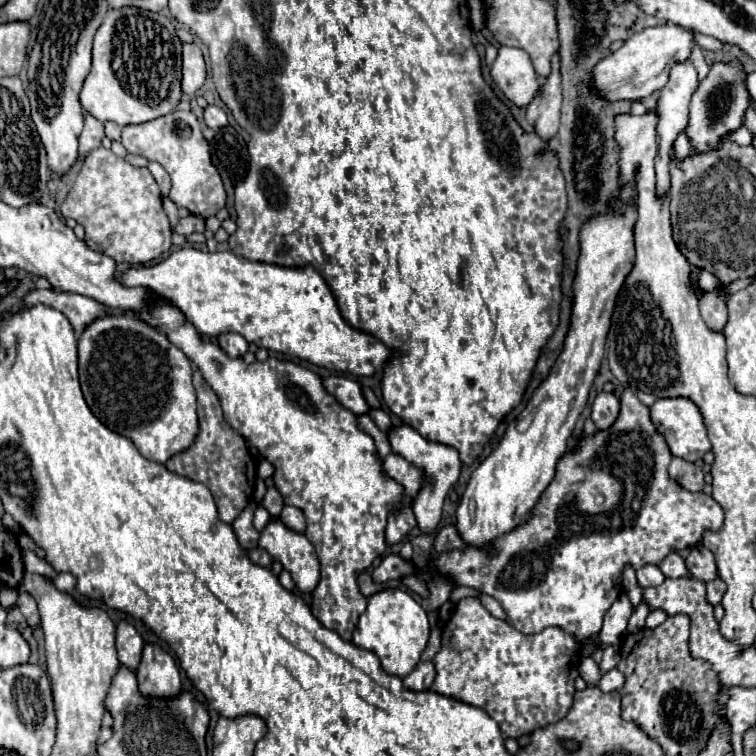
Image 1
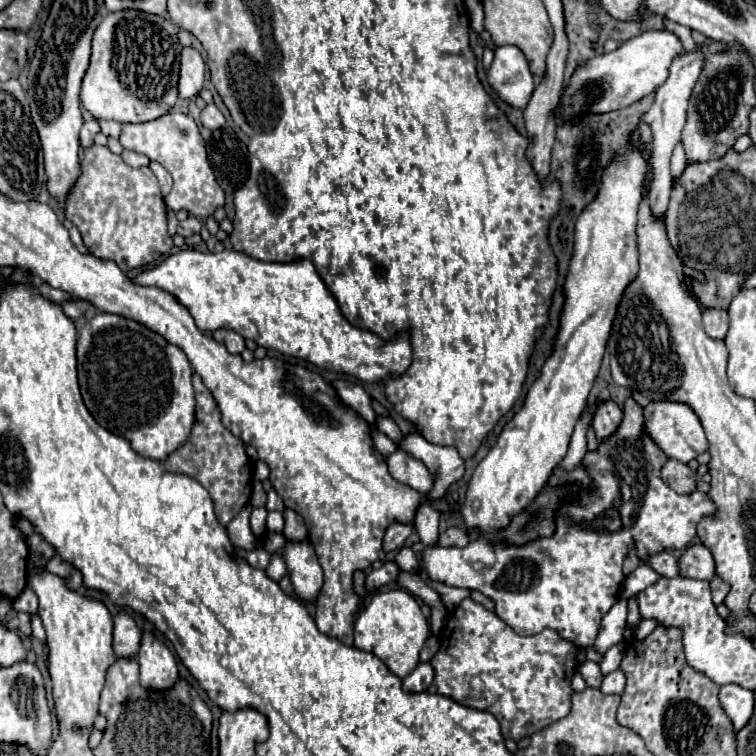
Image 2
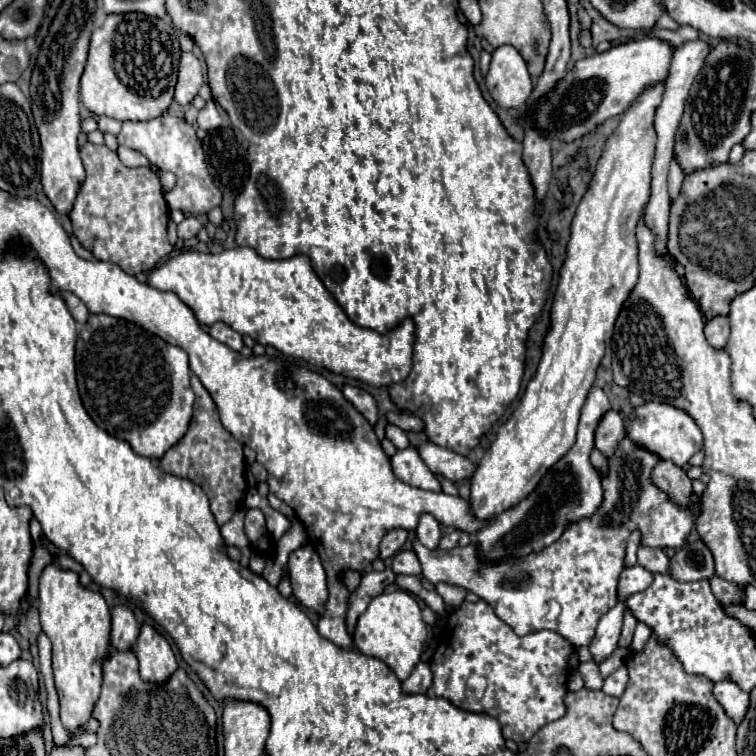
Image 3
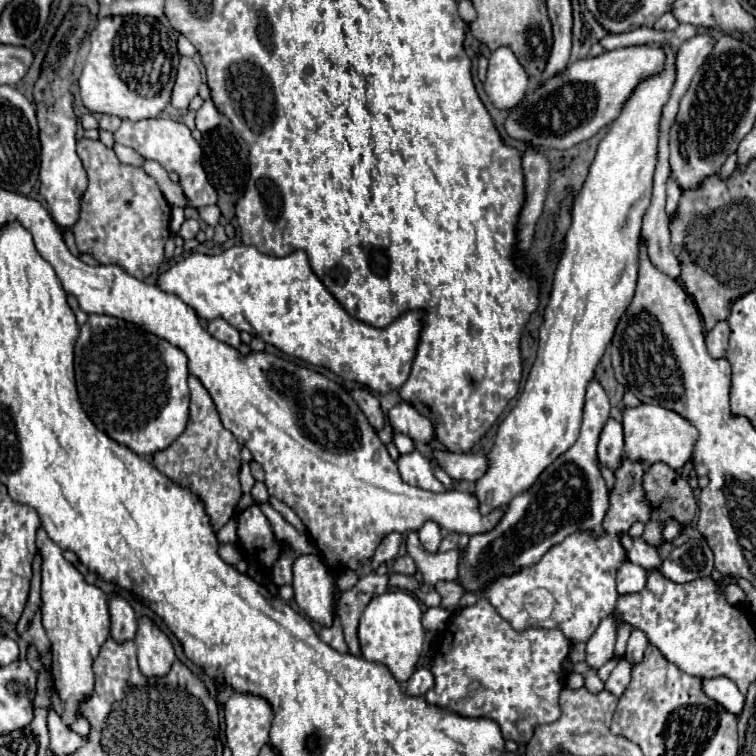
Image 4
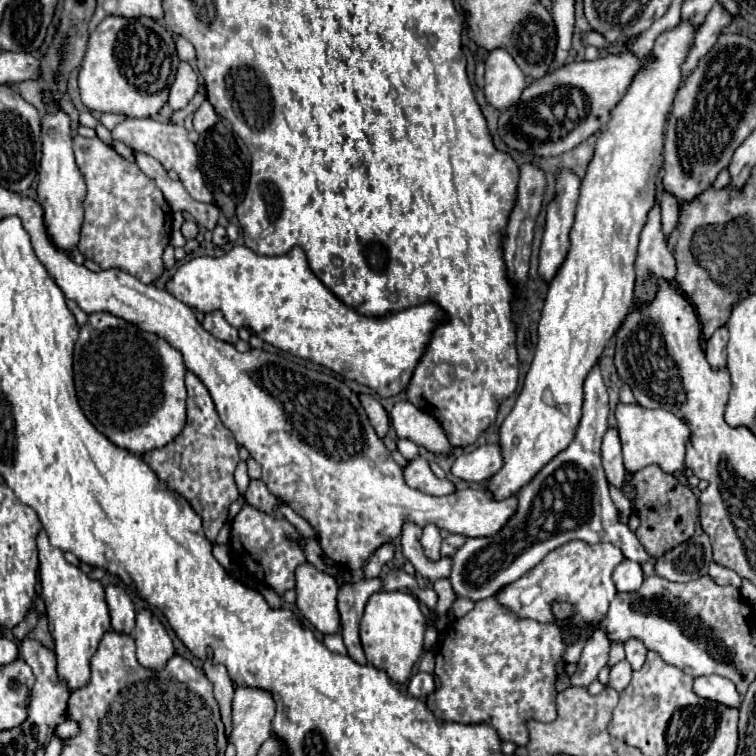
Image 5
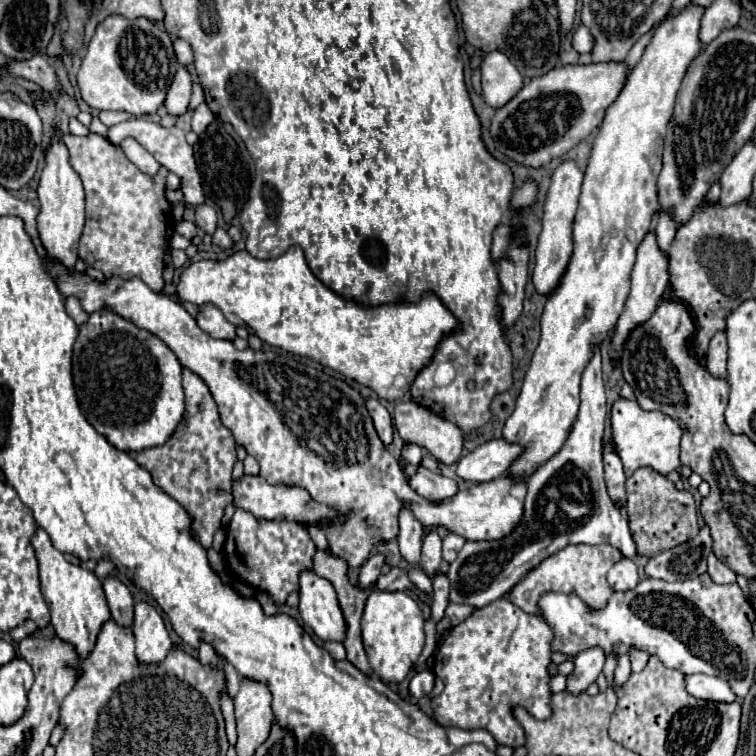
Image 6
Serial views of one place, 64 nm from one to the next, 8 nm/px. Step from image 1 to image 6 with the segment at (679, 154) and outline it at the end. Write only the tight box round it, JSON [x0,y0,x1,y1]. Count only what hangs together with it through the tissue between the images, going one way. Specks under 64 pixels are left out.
[656,212,676,256]

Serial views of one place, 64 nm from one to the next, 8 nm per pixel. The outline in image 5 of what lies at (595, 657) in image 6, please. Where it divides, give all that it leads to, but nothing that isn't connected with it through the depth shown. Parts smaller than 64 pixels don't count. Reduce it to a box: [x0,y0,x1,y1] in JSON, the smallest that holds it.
[570,630,610,688]

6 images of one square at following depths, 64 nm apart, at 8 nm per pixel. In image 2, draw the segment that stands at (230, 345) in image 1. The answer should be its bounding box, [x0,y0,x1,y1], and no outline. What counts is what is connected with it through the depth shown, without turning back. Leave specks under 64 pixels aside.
[212,328,246,354]

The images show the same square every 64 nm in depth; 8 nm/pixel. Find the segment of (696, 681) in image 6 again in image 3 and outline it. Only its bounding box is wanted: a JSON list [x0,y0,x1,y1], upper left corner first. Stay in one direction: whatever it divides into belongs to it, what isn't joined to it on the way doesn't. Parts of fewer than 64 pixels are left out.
[712,680,750,724]

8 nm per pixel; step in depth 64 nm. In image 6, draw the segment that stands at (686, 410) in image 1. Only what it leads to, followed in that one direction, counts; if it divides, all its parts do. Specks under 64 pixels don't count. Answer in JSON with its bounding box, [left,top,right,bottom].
[610,398,682,476]

